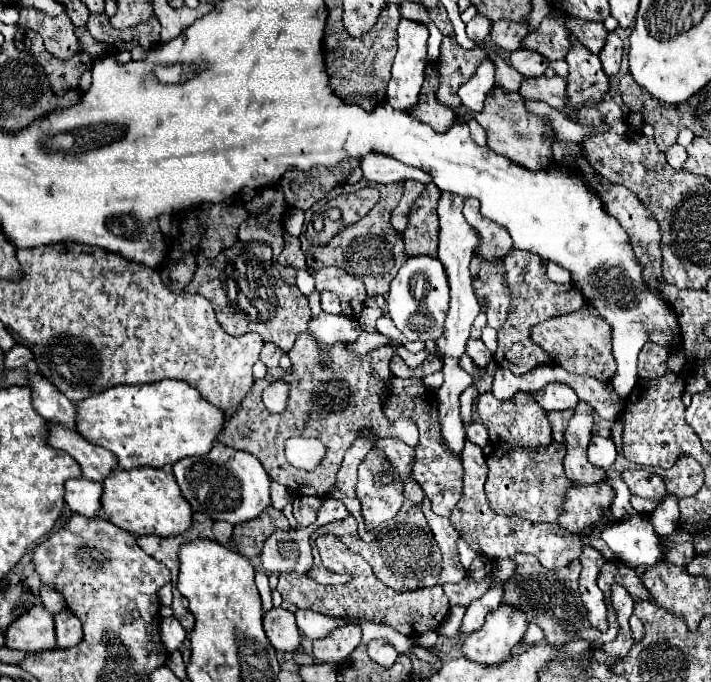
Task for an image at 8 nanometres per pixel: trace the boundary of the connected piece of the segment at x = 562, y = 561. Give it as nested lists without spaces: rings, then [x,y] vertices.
[[[467,441],[461,461],[465,469],[463,495],[449,519],[473,551],[491,559],[507,559],[517,553],[529,553],[535,555],[541,561],[541,565],[547,569],[561,569],[563,565],[571,563],[581,555],[583,543],[579,541],[579,535],[561,529],[559,523],[531,523],[523,521],[521,517],[499,517],[497,513],[491,513],[483,489],[487,481],[487,461],[479,445]]]

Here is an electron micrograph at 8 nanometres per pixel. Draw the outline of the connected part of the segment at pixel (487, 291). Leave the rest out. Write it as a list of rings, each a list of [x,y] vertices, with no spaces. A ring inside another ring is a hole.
[[[473,255],[471,259],[471,277],[473,287],[479,299],[489,299],[487,307],[487,325],[493,329],[501,329],[509,315],[511,289],[505,285],[505,267],[503,261],[485,261],[481,255]]]

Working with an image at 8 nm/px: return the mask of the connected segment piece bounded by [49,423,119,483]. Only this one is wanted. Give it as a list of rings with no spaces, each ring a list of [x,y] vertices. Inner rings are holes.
[[[51,425],[51,447],[55,449],[63,449],[67,451],[79,465],[83,471],[83,477],[87,477],[89,481],[99,481],[103,483],[105,477],[109,473],[113,473],[117,469],[117,457],[113,453],[107,453],[107,449],[87,441],[83,435],[79,433],[71,433],[69,429],[63,429],[59,425]]]

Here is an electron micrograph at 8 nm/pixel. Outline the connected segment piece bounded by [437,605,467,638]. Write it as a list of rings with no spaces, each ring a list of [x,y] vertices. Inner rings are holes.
[[[453,605],[453,607],[449,609],[447,617],[445,617],[443,623],[438,628],[438,633],[449,638],[459,636],[461,634],[460,628],[465,611],[467,611],[467,607],[463,607],[463,605]]]

